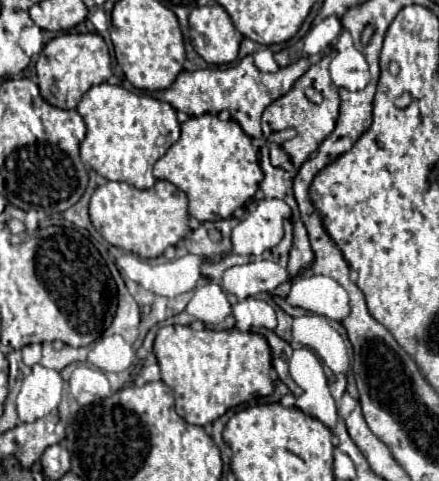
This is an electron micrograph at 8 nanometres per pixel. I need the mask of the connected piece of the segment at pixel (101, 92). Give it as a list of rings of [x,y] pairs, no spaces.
[[[104,82],[92,86],[76,110],[88,128],[80,144],[80,156],[86,166],[108,180],[126,182],[136,188],[152,188],[156,184],[152,166],[180,138],[180,122],[168,102],[138,96],[122,86]]]

